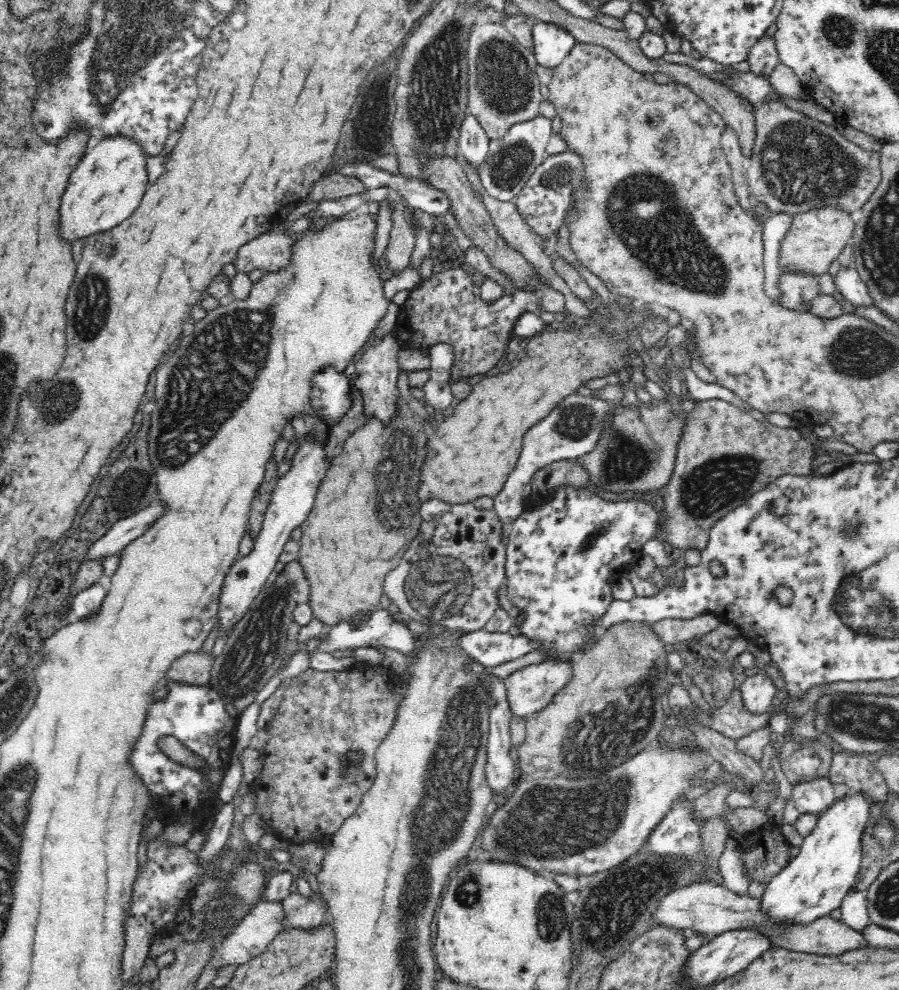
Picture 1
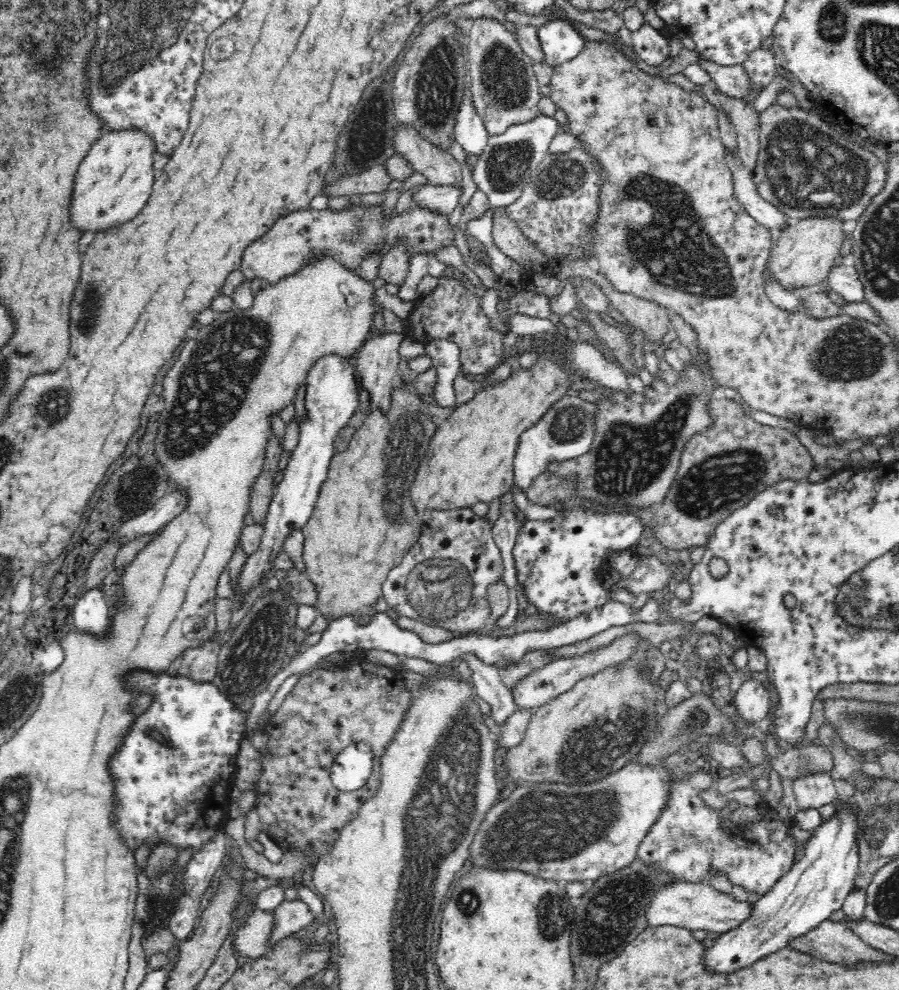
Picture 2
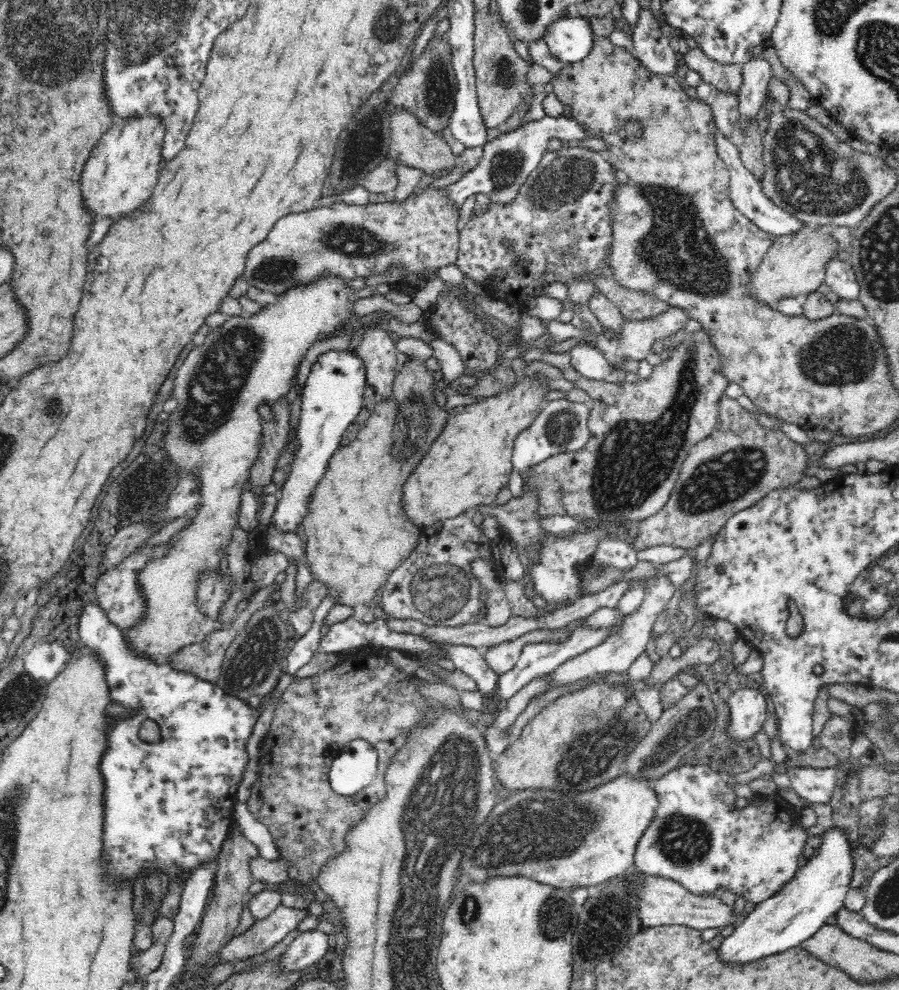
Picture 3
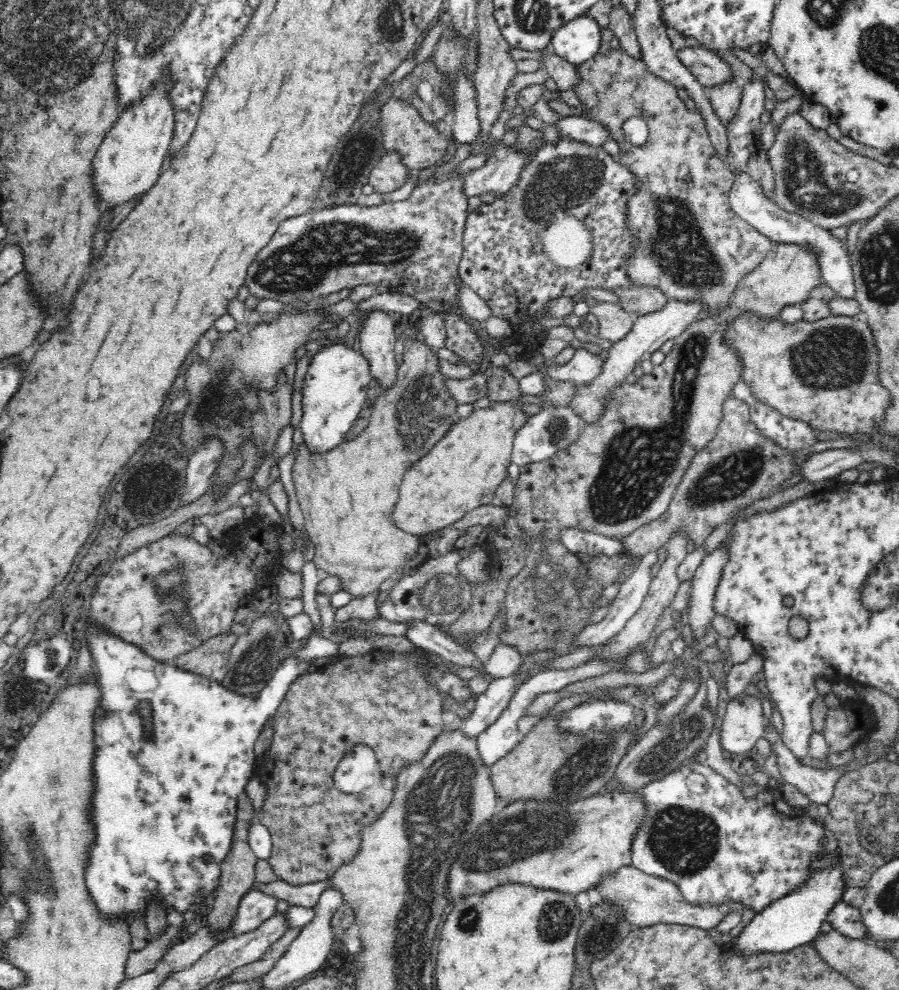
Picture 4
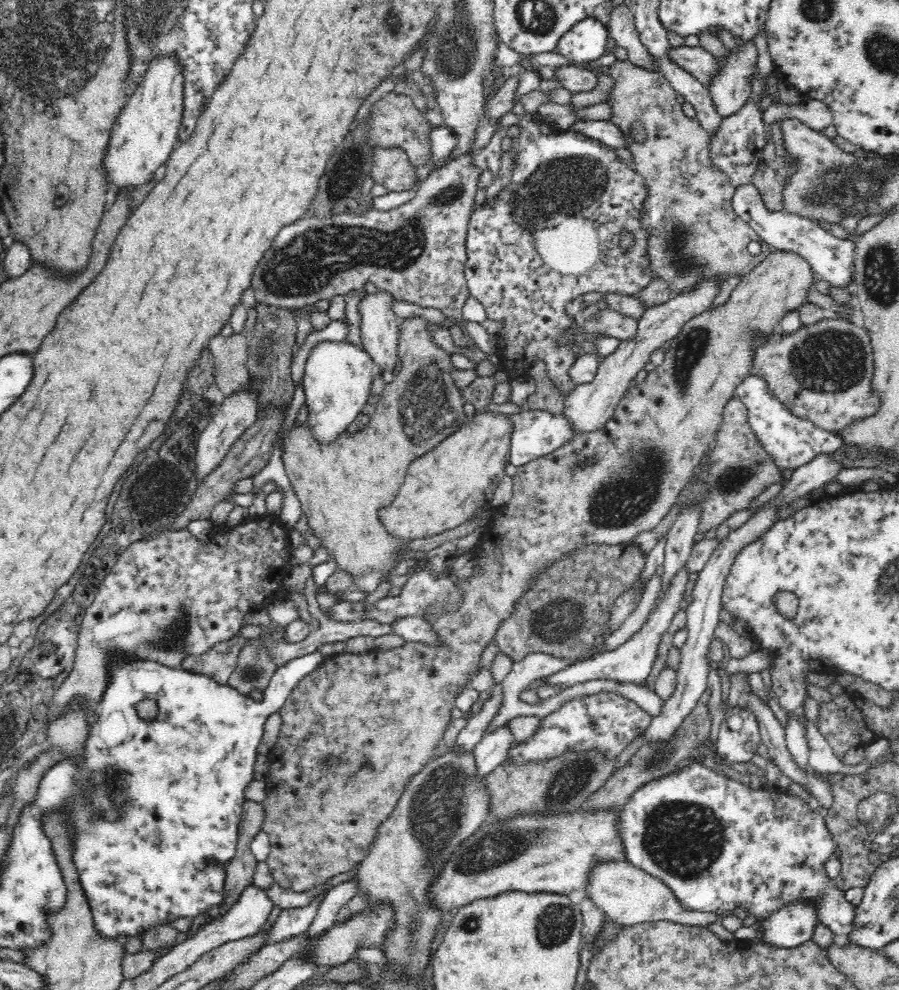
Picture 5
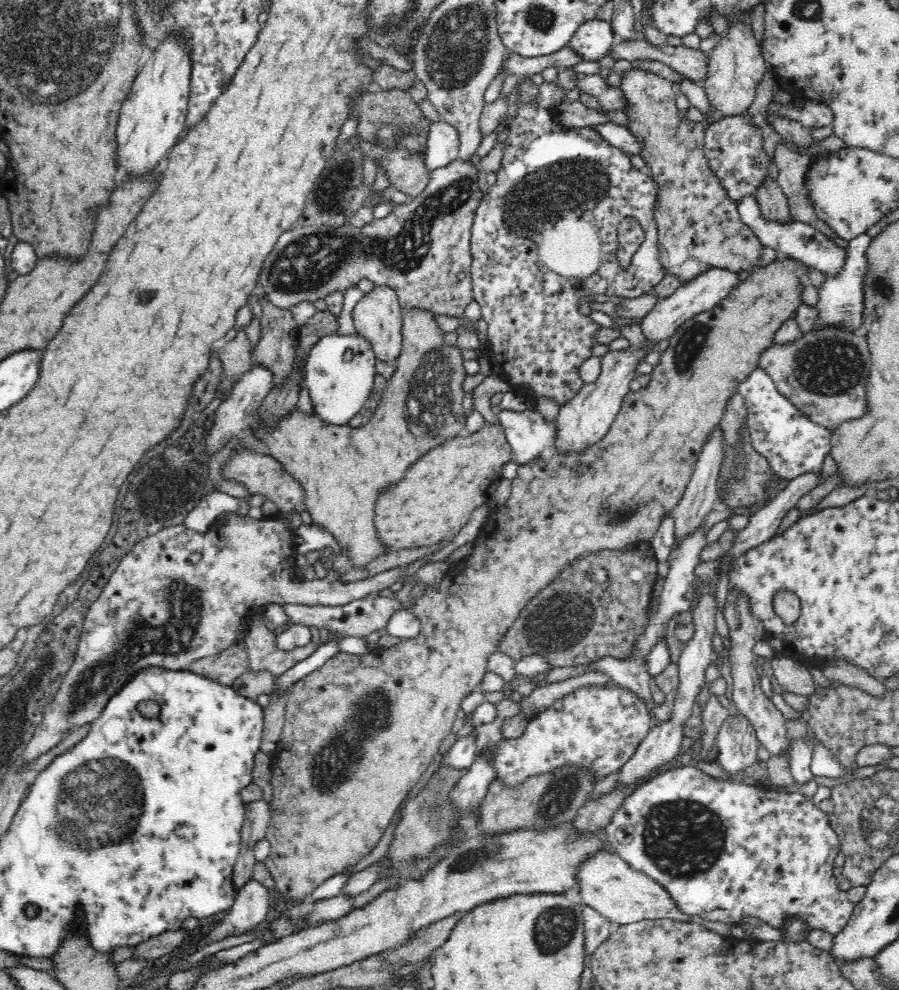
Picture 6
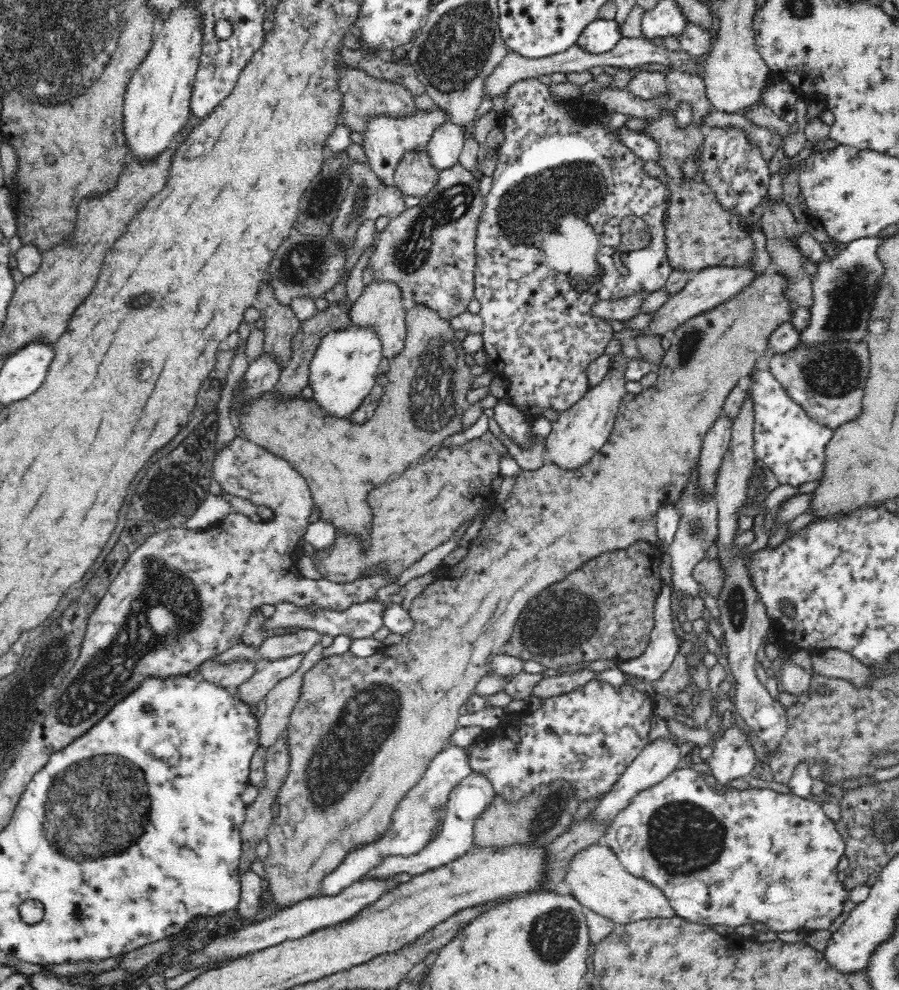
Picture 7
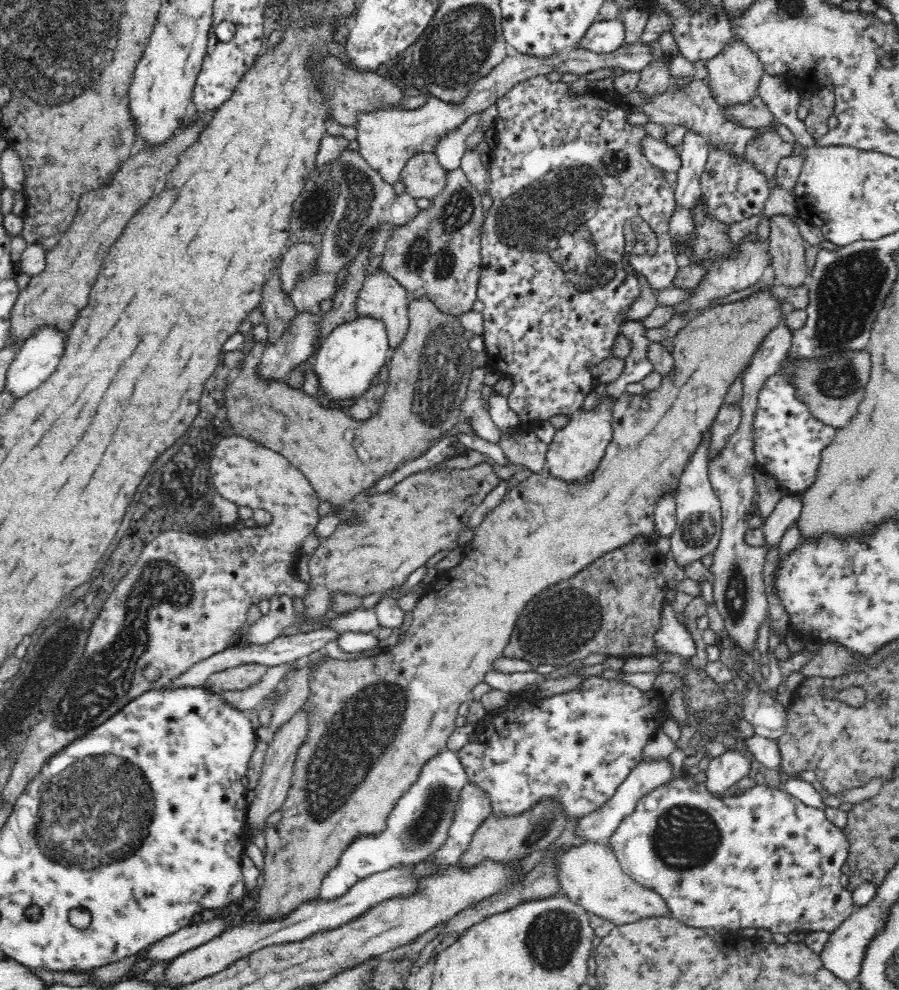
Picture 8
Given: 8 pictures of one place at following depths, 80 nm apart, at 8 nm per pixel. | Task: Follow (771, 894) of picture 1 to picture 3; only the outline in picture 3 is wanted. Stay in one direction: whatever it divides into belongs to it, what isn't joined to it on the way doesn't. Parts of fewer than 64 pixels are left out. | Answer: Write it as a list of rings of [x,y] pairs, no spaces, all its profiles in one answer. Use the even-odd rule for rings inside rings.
[[[833,825],[822,834],[820,846],[809,849],[804,856],[804,866],[799,866],[796,874],[783,882],[772,896],[757,902],[744,922],[715,947],[719,961],[726,966],[740,966],[799,946],[830,916],[838,914],[843,908],[846,894],[853,887],[851,882],[854,866],[852,842],[847,830]]]

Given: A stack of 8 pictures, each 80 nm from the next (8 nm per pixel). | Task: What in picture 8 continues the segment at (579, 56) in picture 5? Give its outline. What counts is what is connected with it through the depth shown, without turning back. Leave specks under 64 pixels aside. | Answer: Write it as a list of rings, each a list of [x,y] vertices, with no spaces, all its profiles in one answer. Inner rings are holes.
[[[621,19],[593,22],[579,45],[596,54],[609,53],[616,50],[625,41],[624,27]]]

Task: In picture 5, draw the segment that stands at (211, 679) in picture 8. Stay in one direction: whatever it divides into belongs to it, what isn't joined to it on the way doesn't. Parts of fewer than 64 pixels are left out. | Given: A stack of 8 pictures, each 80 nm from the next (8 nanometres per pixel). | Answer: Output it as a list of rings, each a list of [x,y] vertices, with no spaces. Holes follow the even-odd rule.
[[[233,635],[232,638],[224,640],[224,642],[218,642],[204,654],[184,658],[181,662],[181,669],[202,674],[221,685],[226,685],[228,678],[236,668],[240,648],[246,644],[246,641],[242,635]]]

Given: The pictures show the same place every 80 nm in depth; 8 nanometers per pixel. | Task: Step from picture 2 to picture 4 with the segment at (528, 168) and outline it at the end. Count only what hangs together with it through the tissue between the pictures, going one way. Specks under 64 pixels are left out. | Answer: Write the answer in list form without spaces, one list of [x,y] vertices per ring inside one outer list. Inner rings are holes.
[[[565,116],[550,124],[561,138],[569,138],[576,142],[584,142],[590,146],[602,145],[611,140],[607,130],[601,128],[597,122],[590,122],[587,118]],[[534,139],[522,152],[518,152],[514,144],[508,146],[502,141],[498,142],[480,168],[474,168],[464,174],[462,193],[468,199],[486,193],[494,194],[496,199],[502,199],[516,186],[521,175],[537,158],[538,146],[542,140]]]

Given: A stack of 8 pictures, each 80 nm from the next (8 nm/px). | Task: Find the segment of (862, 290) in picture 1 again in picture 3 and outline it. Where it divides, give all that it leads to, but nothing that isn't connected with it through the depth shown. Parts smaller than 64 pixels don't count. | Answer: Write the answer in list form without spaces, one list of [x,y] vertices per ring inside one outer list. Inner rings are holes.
[[[839,257],[832,258],[832,262],[828,262],[825,284],[838,295],[840,300],[855,300],[861,294],[861,287],[852,265],[850,262],[840,260]]]

